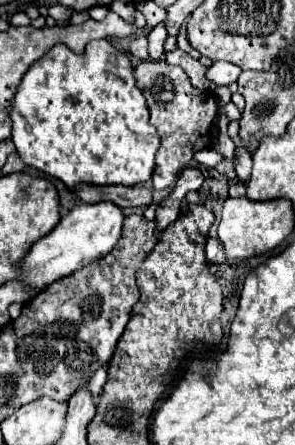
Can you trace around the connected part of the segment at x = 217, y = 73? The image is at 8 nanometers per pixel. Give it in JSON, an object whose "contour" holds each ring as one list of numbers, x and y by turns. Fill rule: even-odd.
{"contour":[[214,62,206,74,208,74,208,80,212,80,216,86,228,86,238,80,240,72,242,70,232,62]]}

